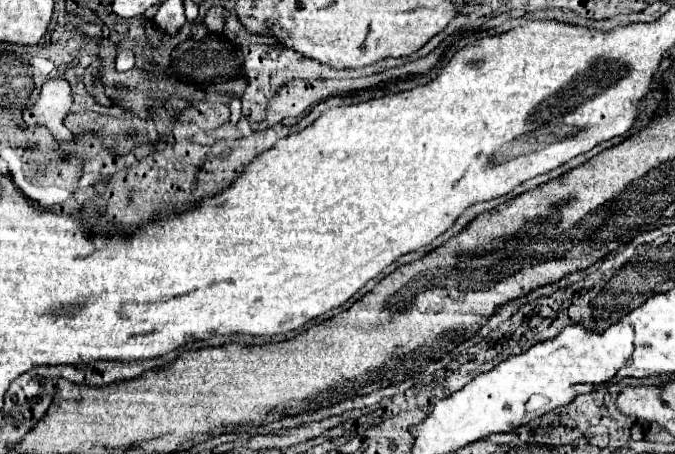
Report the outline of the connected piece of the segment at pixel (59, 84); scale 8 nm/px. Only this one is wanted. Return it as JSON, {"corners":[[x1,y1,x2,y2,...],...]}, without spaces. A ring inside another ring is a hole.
{"corners":[[50,79,44,83,36,105,24,111,24,121,28,125,42,125,50,129,56,143,72,143,76,137,64,127,64,117,70,107,70,85,62,79]]}

